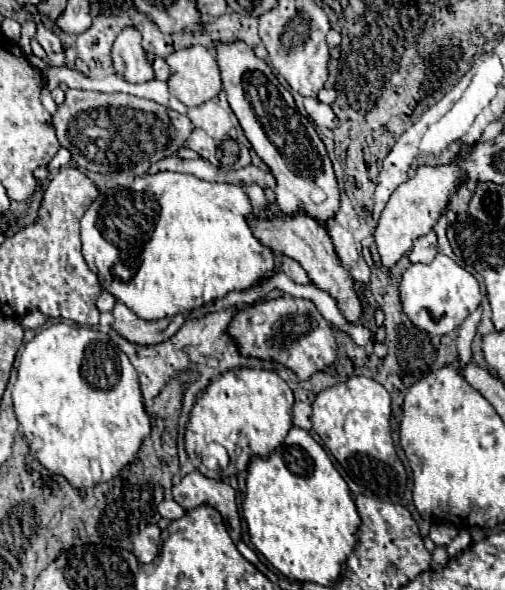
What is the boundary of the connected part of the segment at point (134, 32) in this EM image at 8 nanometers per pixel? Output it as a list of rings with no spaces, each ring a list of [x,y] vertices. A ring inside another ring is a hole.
[[[135,26],[123,28],[113,44],[111,56],[117,74],[123,74],[125,80],[147,82],[153,78],[153,66],[141,46],[141,32]]]

